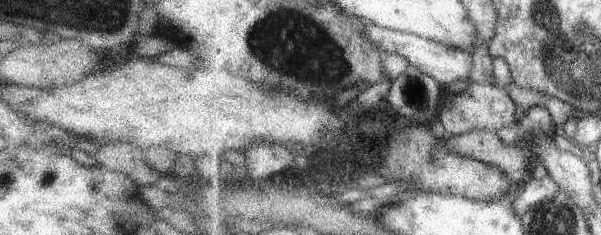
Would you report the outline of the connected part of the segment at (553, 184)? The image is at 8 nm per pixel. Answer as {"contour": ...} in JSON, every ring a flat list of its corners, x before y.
{"contour":[[551,174,541,179,533,177,526,185,523,193,514,199,512,204,515,211,517,211,517,215,525,217,531,207,535,207,535,205,539,205,547,199,551,201,561,190,561,186,553,179]]}

